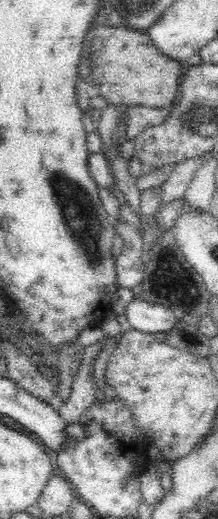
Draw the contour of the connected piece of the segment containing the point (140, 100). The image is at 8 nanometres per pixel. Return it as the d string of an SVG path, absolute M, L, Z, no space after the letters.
M108 26L92 42L96 60L91 64L90 83L100 92L100 98L110 105L169 106L179 96L180 62L162 55L152 39L136 30Z

